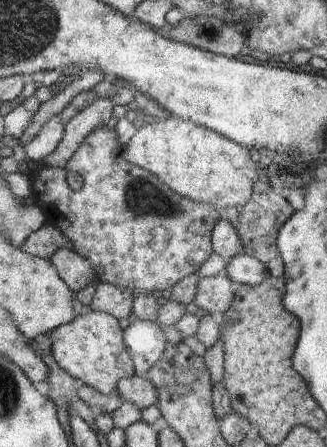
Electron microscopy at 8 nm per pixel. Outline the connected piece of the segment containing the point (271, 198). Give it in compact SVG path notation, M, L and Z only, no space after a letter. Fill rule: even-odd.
M257 179L252 186L250 199L244 205L226 208L222 215L231 223L240 240L242 253L266 263L277 255L275 237L278 228L294 213L290 204L270 186L268 181Z

